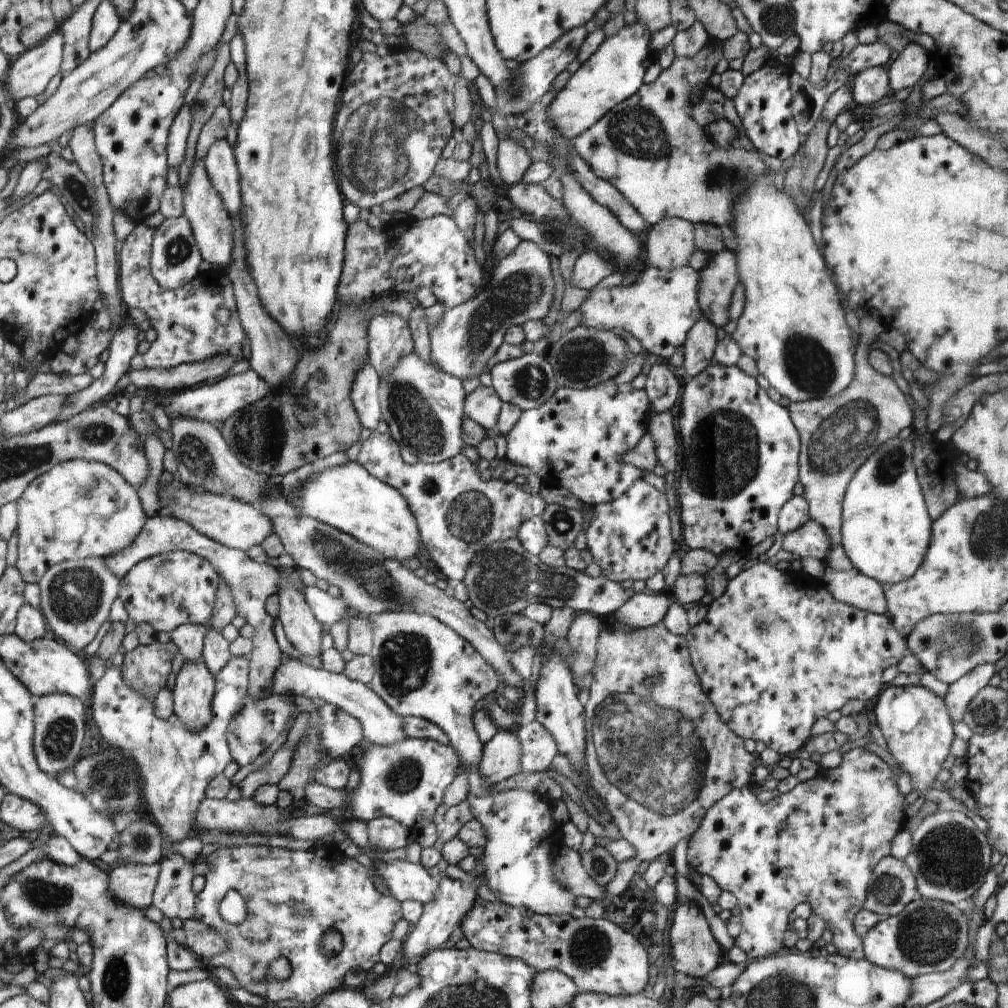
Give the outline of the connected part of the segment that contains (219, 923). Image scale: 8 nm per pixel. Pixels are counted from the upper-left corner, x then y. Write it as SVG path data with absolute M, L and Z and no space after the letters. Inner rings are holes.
M244 845L239 847L226 846L212 853L208 858L208 861L210 862L210 866L212 866L212 870L206 875L205 889L198 894L199 901L197 902L197 919L199 921L204 921L206 924L213 926L214 928L217 928L229 942L229 949L225 953L215 956L208 963L208 966L210 968L215 968L218 966L229 968L233 972L234 978L236 978L236 982L240 988L244 988L244 990L248 990L248 992L252 992L252 994L262 996L262 998L268 1000L270 1004L273 1004L278 1000L296 1000L296 1002L300 1002L302 1006L307 1007L309 1004L312 1004L316 998L325 996L326 993L332 993L337 987L340 988L340 986L344 984L344 976L349 972L349 970L358 969L370 973L372 966L378 962L378 952L380 952L380 948L382 948L382 946L384 946L384 944L392 938L392 928L394 928L394 924L396 924L400 918L404 918L404 916L400 916L400 902L396 902L394 897L386 898L386 896L382 896L382 894L376 890L376 886L374 886L374 882L370 880L370 876L368 876L368 872L366 872L366 868L364 868L360 862L357 862L354 857L348 858L348 864L346 864L344 860L338 860L338 854L334 852L334 849L332 849L332 852L328 852L328 849L318 849L318 854L316 854L316 852L310 852L310 849L305 851L295 851L283 849L281 847L264 845ZM232 889L242 896L247 906L246 918L238 924L226 922L221 913L222 903ZM296 902L303 902L309 906L310 915L308 917L296 918L296 916L292 914L292 904L296 904ZM329 930L340 932L343 940L343 948L341 952L335 956L326 957L320 954L318 945L320 940L322 940L322 936L324 936L324 934L326 934ZM280 957L286 958L286 960L290 963L290 976L281 981L268 980L268 970L271 967L271 964Z

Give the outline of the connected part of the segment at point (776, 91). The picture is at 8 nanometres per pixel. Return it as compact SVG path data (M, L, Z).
M768 63L745 75L742 86L733 98L748 140L759 152L776 156L783 161L792 158L802 142L802 135L791 114L790 102L793 96L789 87L790 72L788 67Z

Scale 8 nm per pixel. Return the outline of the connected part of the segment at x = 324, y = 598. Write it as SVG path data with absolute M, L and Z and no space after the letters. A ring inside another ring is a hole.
M305 585L304 595L318 622L321 622L326 630L338 621L348 620L344 618L347 604L341 596L334 598L316 585Z

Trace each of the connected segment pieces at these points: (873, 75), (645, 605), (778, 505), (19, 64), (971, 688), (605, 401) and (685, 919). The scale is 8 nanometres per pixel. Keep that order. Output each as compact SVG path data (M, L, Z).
M870 67L855 76L854 102L865 107L880 102L888 94L888 72L884 68Z
M641 592L632 595L615 612L616 620L626 623L634 629L653 627L663 622L670 602L668 597L659 592Z
M714 362L694 375L682 389L676 489L680 534L689 549L709 550L719 558L726 550L740 548L746 538L750 538L750 544L756 544L776 532L778 512L790 500L794 484L798 482L801 435L788 416L788 408L772 402L768 394L764 396L762 392L756 380L746 376L737 365L722 366Z
M59 30L45 43L29 50L13 63L6 84L11 97L17 103L26 97L40 96L42 92L45 93L49 89L50 83L58 73L61 73L62 62L64 62L64 44L66 44L65 34Z
M992 663L975 666L962 678L955 680L948 685L948 690L944 696L946 706L949 706L950 714L954 722L963 720L967 704L976 696L976 693L988 685L990 678L996 673L995 665Z
M613 379L594 387L558 387L557 392L544 405L521 411L518 422L505 436L506 460L526 466L542 479L546 478L546 474L554 475L559 486L592 508L605 502L616 501L642 474L639 468L625 461L624 454L632 450L646 434L648 397L645 389L633 388L630 383L618 384Z
M690 902L678 906L675 910L670 928L670 942L672 948L670 964L676 971L683 972L685 976L706 978L708 973L717 968L724 954L706 922L706 917L696 904Z

